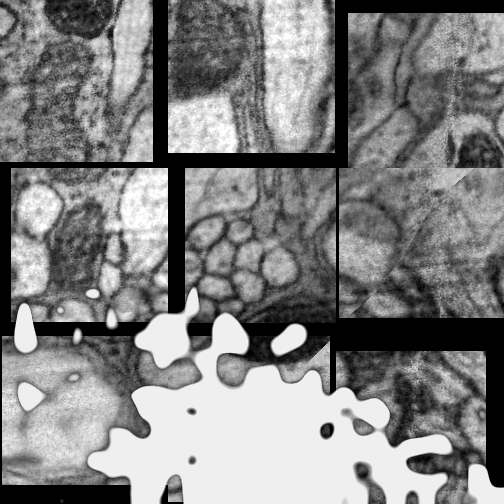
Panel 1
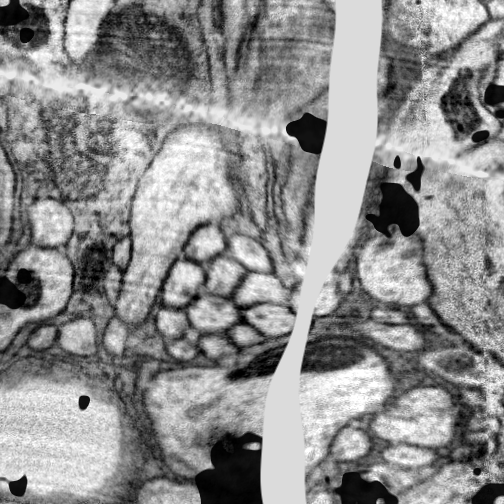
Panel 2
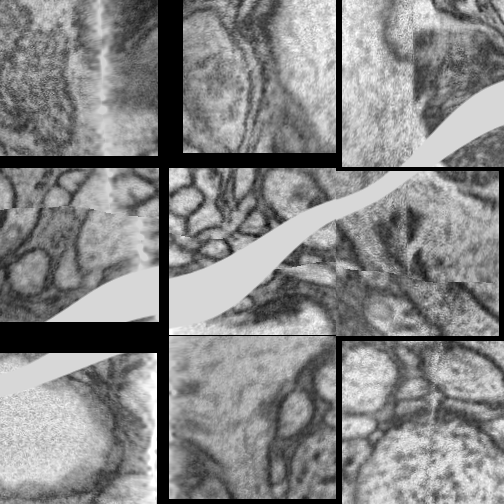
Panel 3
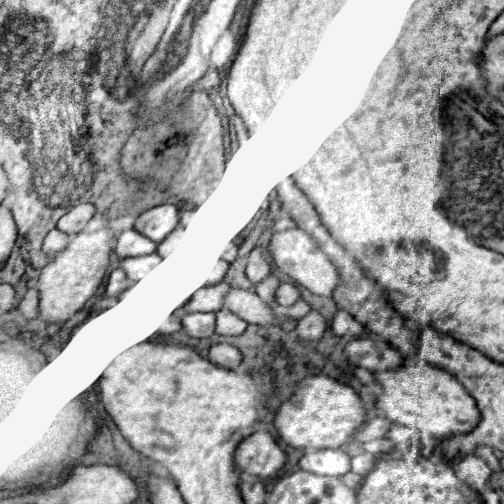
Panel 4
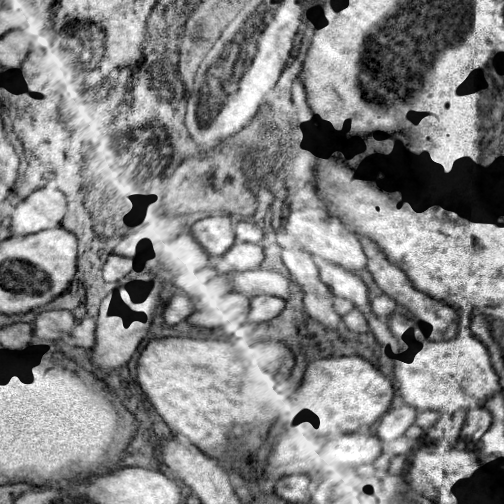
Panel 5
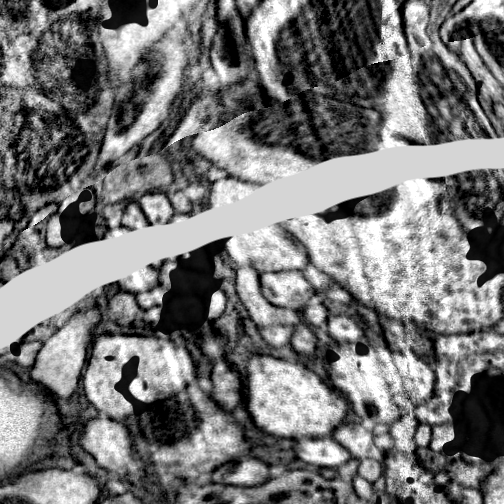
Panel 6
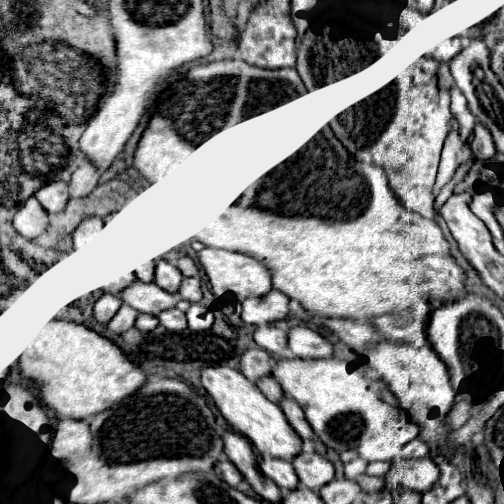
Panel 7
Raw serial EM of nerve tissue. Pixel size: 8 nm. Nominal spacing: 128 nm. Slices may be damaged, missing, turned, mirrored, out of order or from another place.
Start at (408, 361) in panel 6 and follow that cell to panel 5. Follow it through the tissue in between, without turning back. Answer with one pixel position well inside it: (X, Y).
(452, 375)

